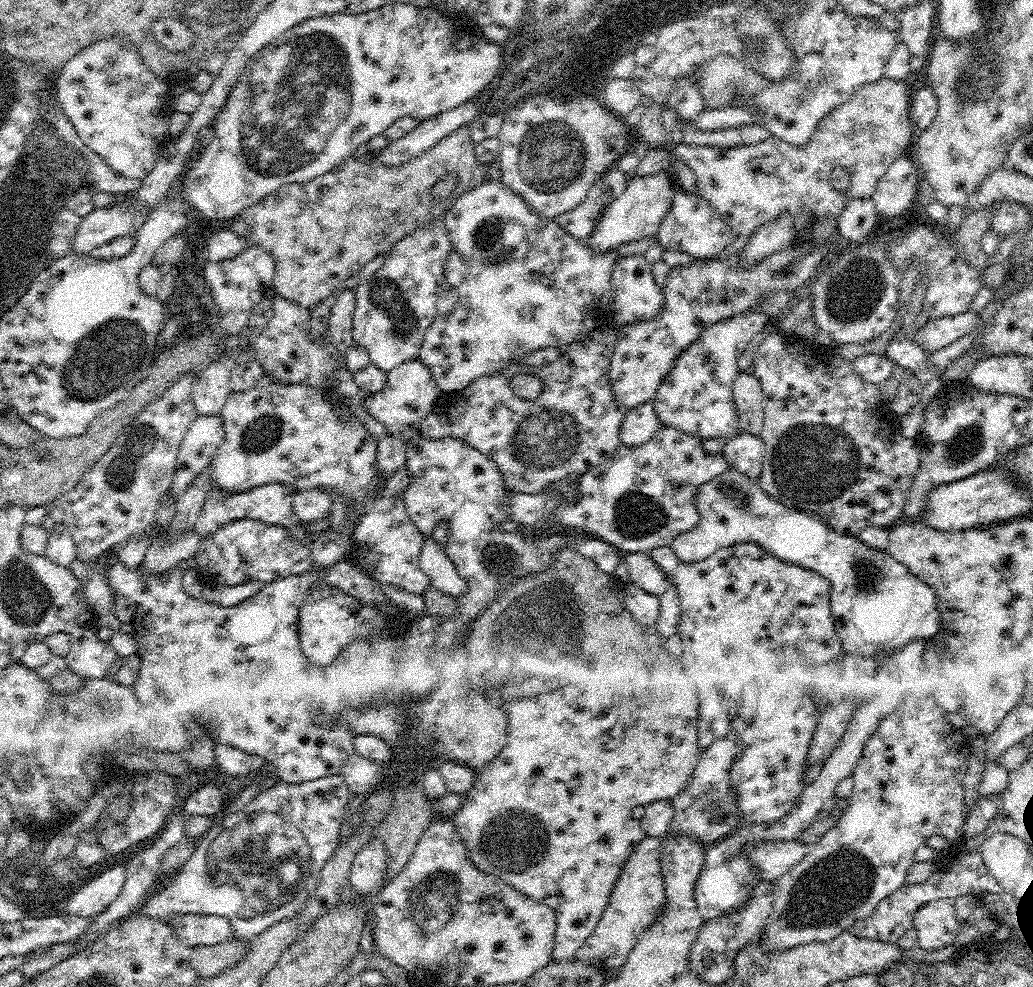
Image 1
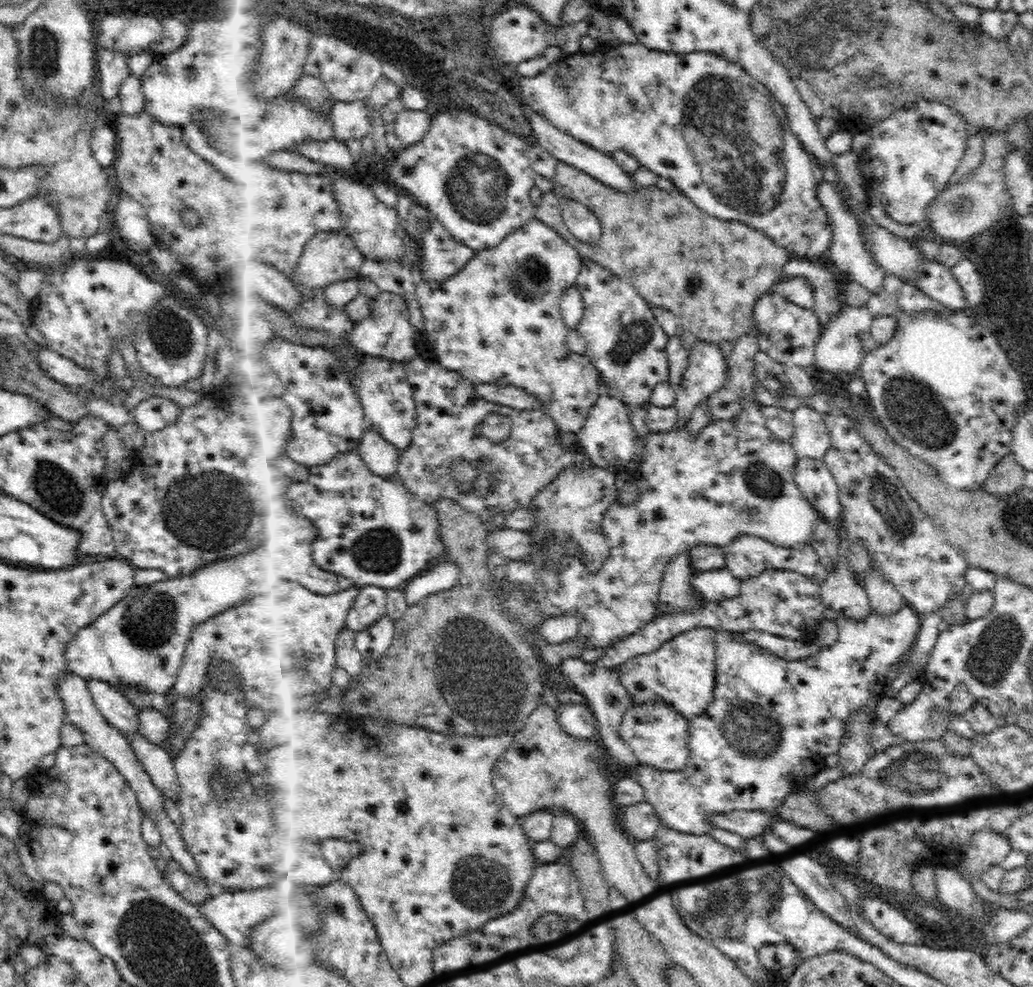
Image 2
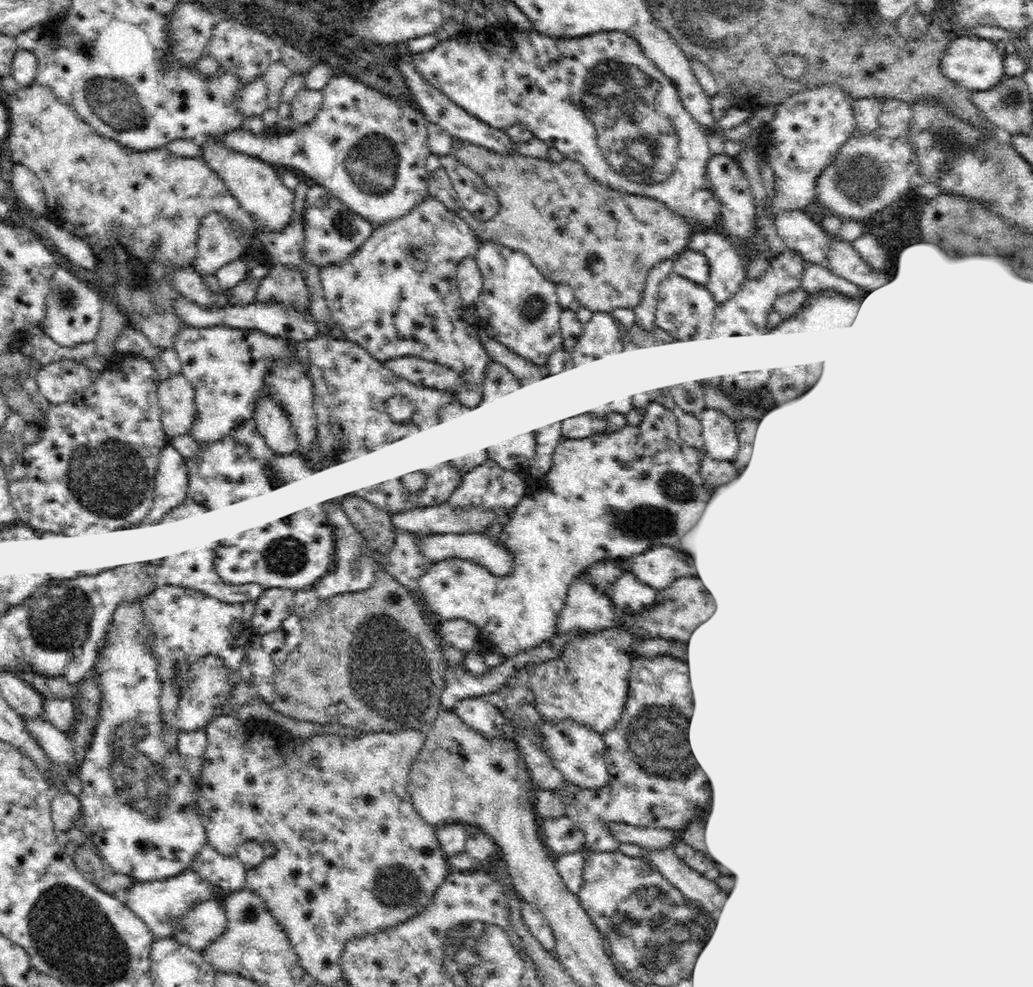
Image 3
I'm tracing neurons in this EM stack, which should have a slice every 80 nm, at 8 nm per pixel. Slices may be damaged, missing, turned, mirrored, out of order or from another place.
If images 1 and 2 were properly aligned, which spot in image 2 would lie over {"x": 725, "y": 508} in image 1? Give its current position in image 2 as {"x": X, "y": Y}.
{"x": 289, "y": 539}

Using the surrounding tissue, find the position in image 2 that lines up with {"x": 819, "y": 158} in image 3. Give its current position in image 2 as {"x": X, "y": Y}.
{"x": 923, "y": 184}

